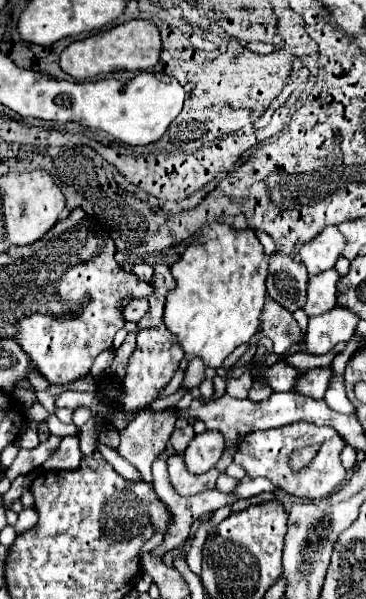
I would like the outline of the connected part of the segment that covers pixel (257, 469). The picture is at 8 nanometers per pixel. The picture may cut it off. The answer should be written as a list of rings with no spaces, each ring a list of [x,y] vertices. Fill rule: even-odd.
[[[295,422],[289,426],[281,426],[277,430],[259,430],[259,432],[247,434],[235,452],[235,462],[247,470],[249,478],[263,476],[273,486],[277,486],[287,494],[293,494],[297,498],[317,500],[317,498],[325,498],[325,494],[331,494],[345,482],[347,470],[341,466],[341,460],[339,460],[339,454],[343,448],[345,448],[345,442],[335,430],[329,430],[327,426],[319,428],[309,422]],[[311,444],[319,444],[315,458],[309,462],[309,466],[301,468],[299,472],[293,470],[289,466],[291,454]]]

